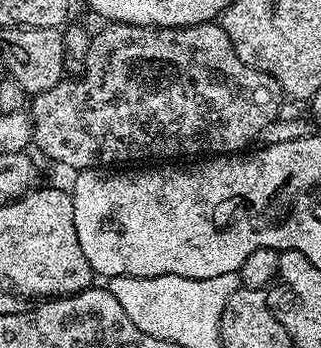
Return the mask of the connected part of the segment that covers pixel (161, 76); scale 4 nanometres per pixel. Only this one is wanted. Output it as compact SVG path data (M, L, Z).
M113 22L107 23L106 28L102 28L97 33L96 31L91 35L90 45L88 46L88 54L86 62L77 78L64 78L56 86L52 86L48 90L37 93L29 101L28 115L32 121L32 144L33 147L38 147L44 155L50 160L55 160L58 164L63 164L66 168L74 168L73 170L81 170L84 168L104 168L109 169L111 166L126 166L129 160L146 160L142 162L170 162L162 160L170 160L173 156L194 156L190 158L202 158L207 154L238 154L243 150L249 149L250 144L255 139L256 141L261 137L262 131L265 130L270 124L278 120L278 107L284 103L284 93L280 85L272 79L268 73L262 72L258 68L248 66L244 62L240 62L240 54L236 54L236 50L232 46L232 42L228 38L228 34L224 31L221 23L211 22L208 24L197 24L196 26L188 26L187 28L156 28L154 26L136 26L135 24L115 24Z

